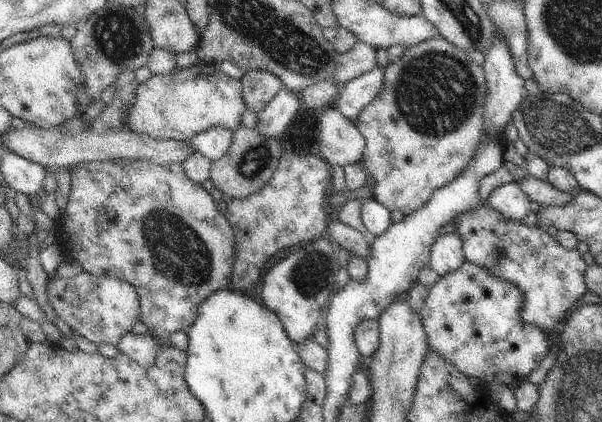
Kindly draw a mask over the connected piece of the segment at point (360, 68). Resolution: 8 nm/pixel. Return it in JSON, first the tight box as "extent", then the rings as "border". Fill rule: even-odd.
{"extent":[331,41,377,92],"border":[[[357,41],[351,50],[339,55],[335,70],[331,76],[333,82],[337,84],[338,90],[341,92],[348,82],[375,68],[375,65],[377,65],[376,54],[376,48]]]}

